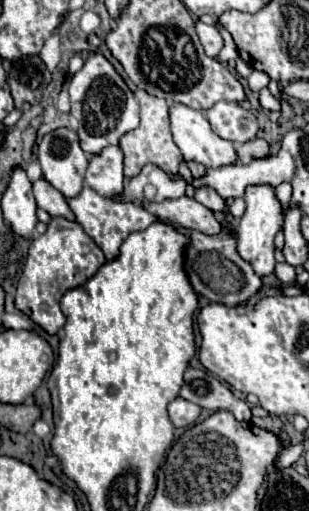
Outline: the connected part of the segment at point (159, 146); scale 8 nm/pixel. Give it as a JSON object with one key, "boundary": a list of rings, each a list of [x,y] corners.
{"boundary":[[[144,90],[136,92],[136,100],[140,104],[140,126],[136,130],[126,132],[120,138],[120,148],[124,152],[124,176],[126,178],[136,176],[142,170],[142,166],[148,162],[174,174],[178,164],[182,162],[182,152],[178,150],[178,146],[174,144],[172,134],[170,134],[170,120],[168,120],[170,106],[168,106],[168,102],[164,98],[156,98],[152,94],[146,94]]]}

